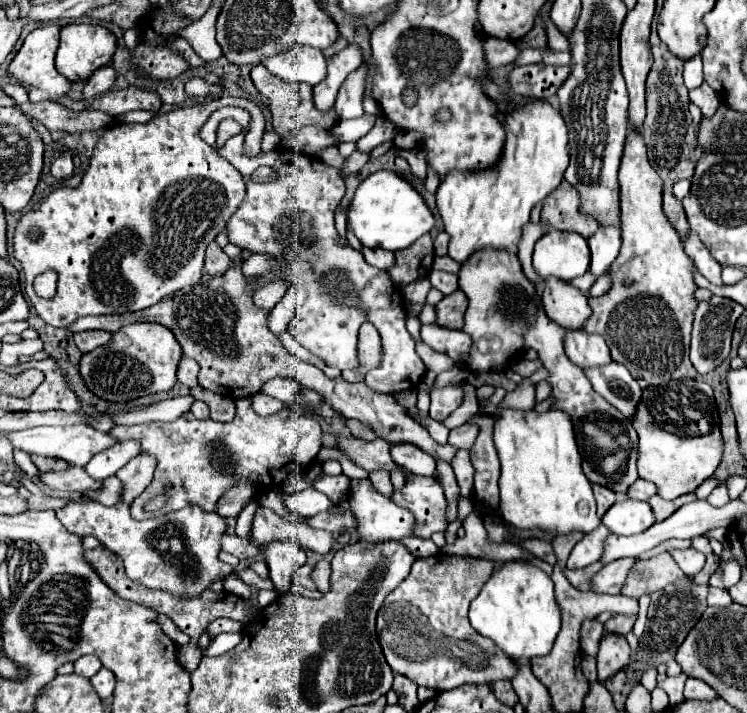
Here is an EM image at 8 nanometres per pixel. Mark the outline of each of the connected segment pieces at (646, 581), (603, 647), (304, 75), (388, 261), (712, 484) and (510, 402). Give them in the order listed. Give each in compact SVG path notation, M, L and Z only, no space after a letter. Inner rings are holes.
M657 554L649 560L633 564L633 568L627 574L627 580L621 588L621 594L639 598L643 594L653 594L655 590L665 588L673 580L685 576L675 560L669 554Z
M603 634L597 654L597 672L599 682L617 674L625 664L629 664L629 644L621 634Z
M295 44L285 52L267 56L263 60L263 66L281 80L305 82L311 86L319 84L327 76L327 64L323 52L303 44Z
M361 248L361 252L365 260L379 270L389 270L393 266L393 258L395 258L393 252L387 252L383 248Z
M710 478L706 481L704 481L695 491L695 495L699 500L706 500L709 494L716 488L718 485L720 485L721 482L719 482L716 478Z
M523 378L517 388L513 392L507 392L505 400L501 402L499 410L495 412L495 416L499 416L499 412L503 408L517 408L517 410L531 410L535 406L535 384L529 378Z

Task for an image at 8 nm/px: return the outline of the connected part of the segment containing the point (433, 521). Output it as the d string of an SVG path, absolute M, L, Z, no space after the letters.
M407 474L405 486L395 488L391 500L415 516L413 536L431 538L433 532L447 530L447 500L443 496L441 484L433 476Z

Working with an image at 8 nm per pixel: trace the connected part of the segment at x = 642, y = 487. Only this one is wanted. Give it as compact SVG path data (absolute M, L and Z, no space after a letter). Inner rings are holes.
M635 480L635 484L627 490L627 498L631 500L649 500L649 496L657 494L657 488L645 480Z

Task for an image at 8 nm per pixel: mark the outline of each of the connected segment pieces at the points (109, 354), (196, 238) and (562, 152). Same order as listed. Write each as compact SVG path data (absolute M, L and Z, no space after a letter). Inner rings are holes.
M137 322L117 330L105 346L83 354L79 372L85 380L85 386L95 396L107 402L131 402L147 394L171 390L177 382L175 372L181 356L181 346L177 344L173 332L161 324Z
M233 96L159 114L145 124L115 124L99 138L79 186L57 188L37 210L23 214L13 234L13 256L23 266L27 296L45 322L55 328L67 328L67 324L89 314L137 312L179 290L199 284L203 278L207 244L227 226L229 218L245 198L243 176L199 136L199 130L207 118L223 106L239 106L249 110L257 136L265 134L265 116L261 108L253 100ZM49 200L61 200L61 212L57 206L51 206ZM29 228L41 228L43 236L39 240L29 240ZM45 270L55 270L59 274L57 296L51 302L39 298L33 290L33 278Z
M533 100L523 104L521 108L509 112L501 120L505 130L505 144L501 158L497 164L485 170L451 170L445 174L437 188L437 208L445 224L445 232L451 236L449 240L449 256L457 262L465 262L473 252L481 248L501 248L509 252L517 252L517 240L521 238L521 228L529 222L531 208L547 198L563 180L563 172L569 164L567 152L567 126L565 120L551 102L547 100Z

